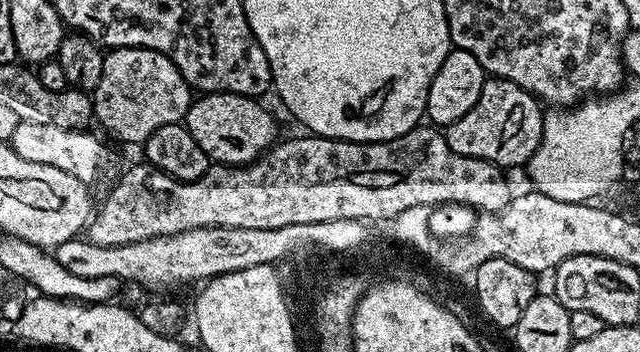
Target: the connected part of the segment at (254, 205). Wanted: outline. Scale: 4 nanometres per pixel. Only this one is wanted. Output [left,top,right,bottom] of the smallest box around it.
[86,126,514,247]

